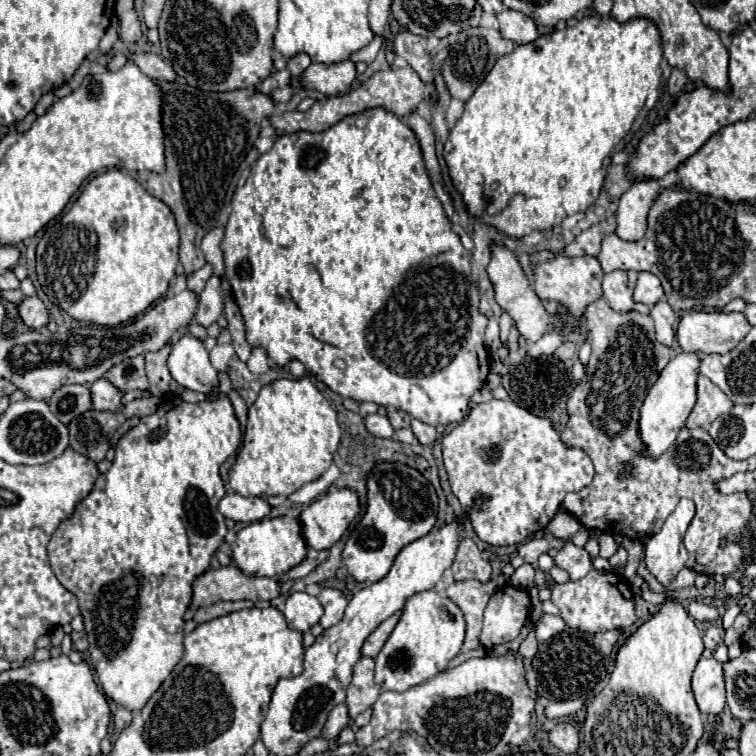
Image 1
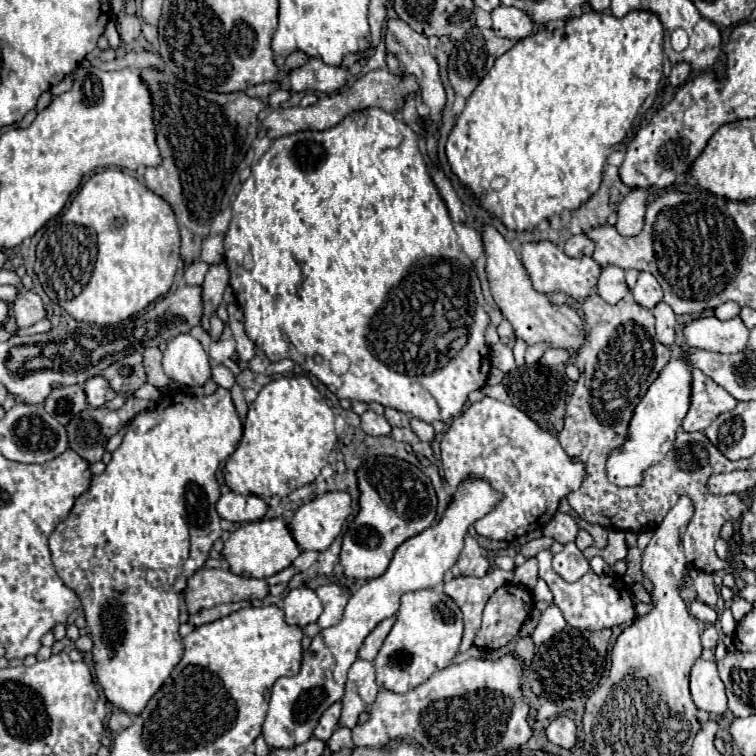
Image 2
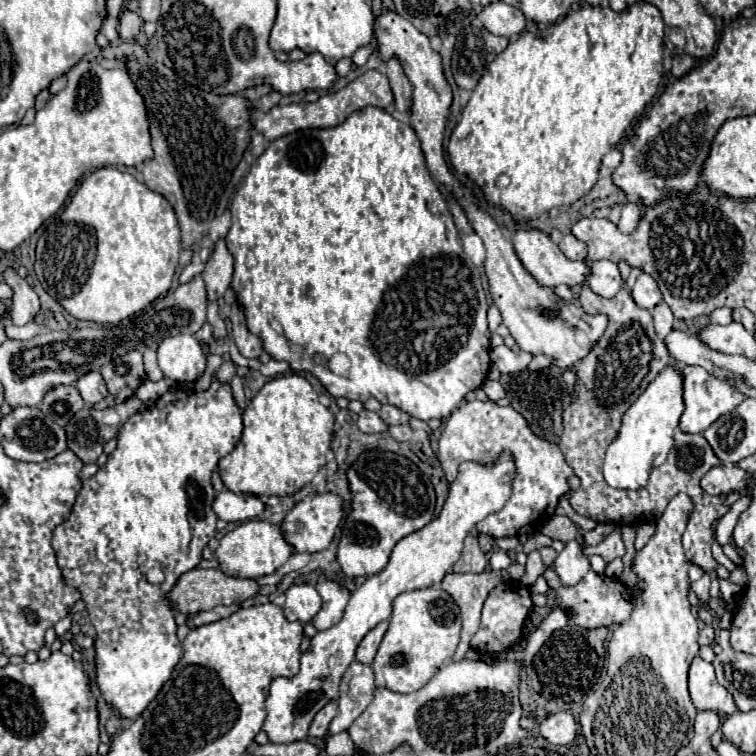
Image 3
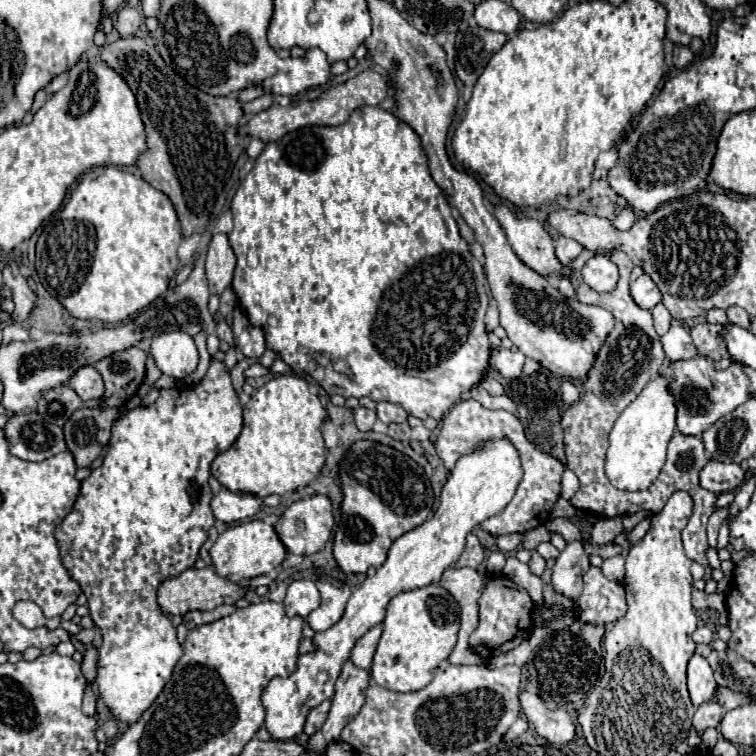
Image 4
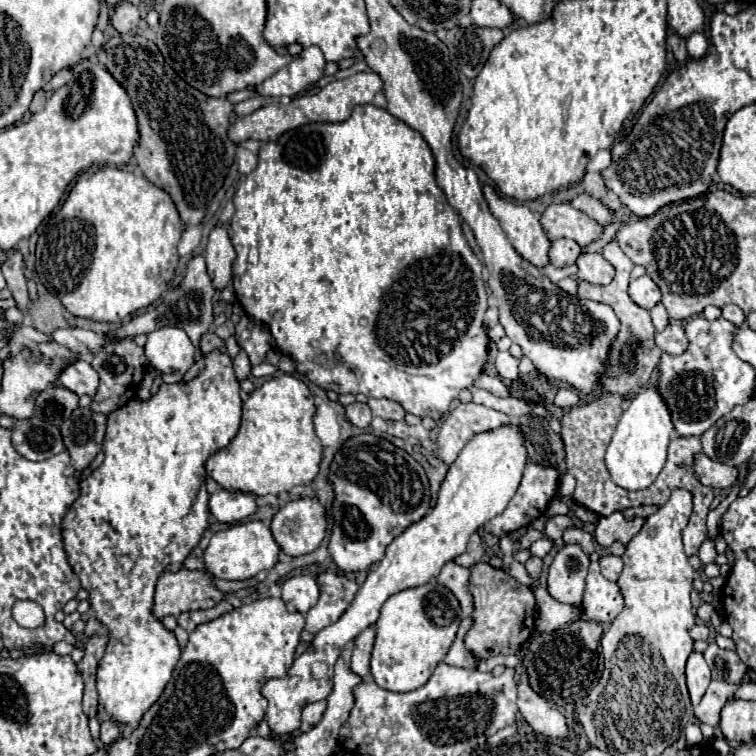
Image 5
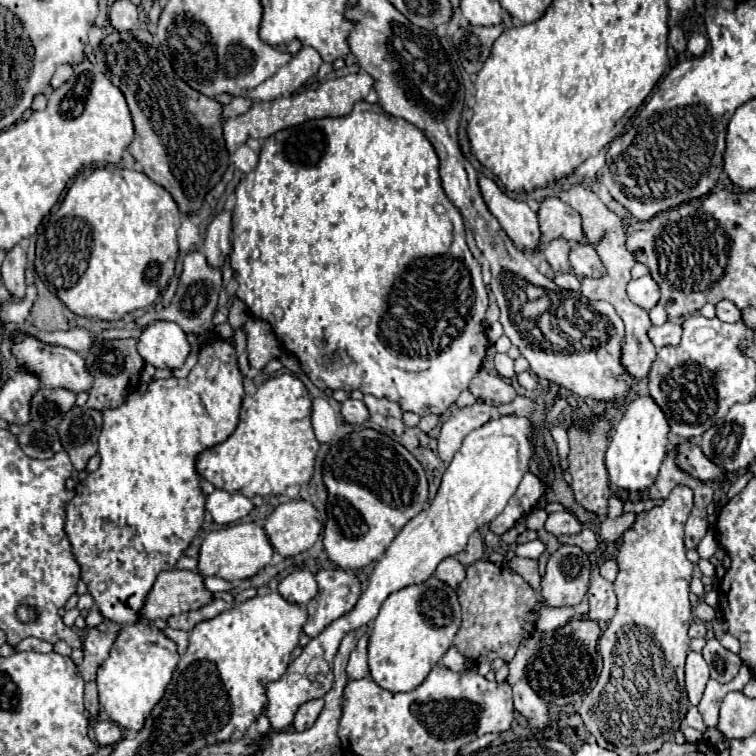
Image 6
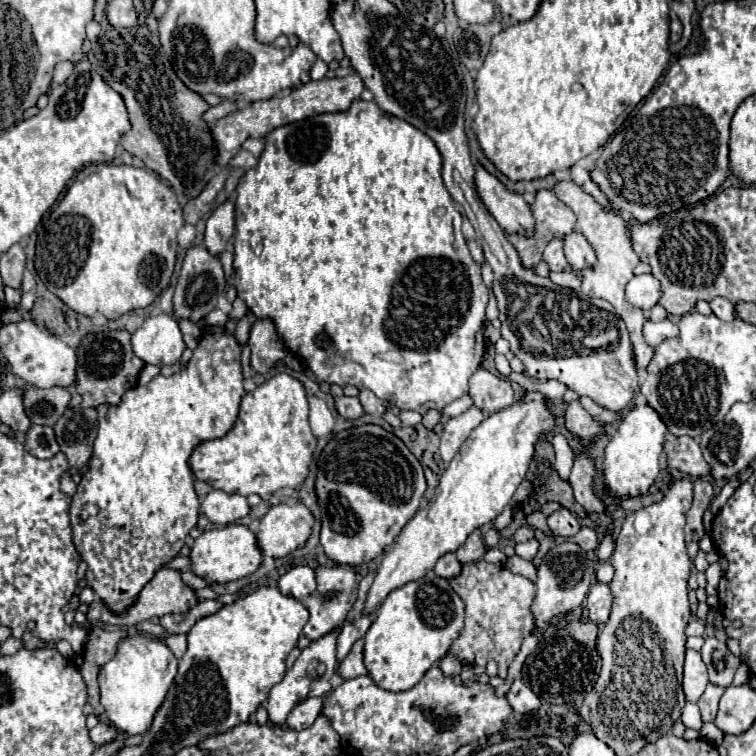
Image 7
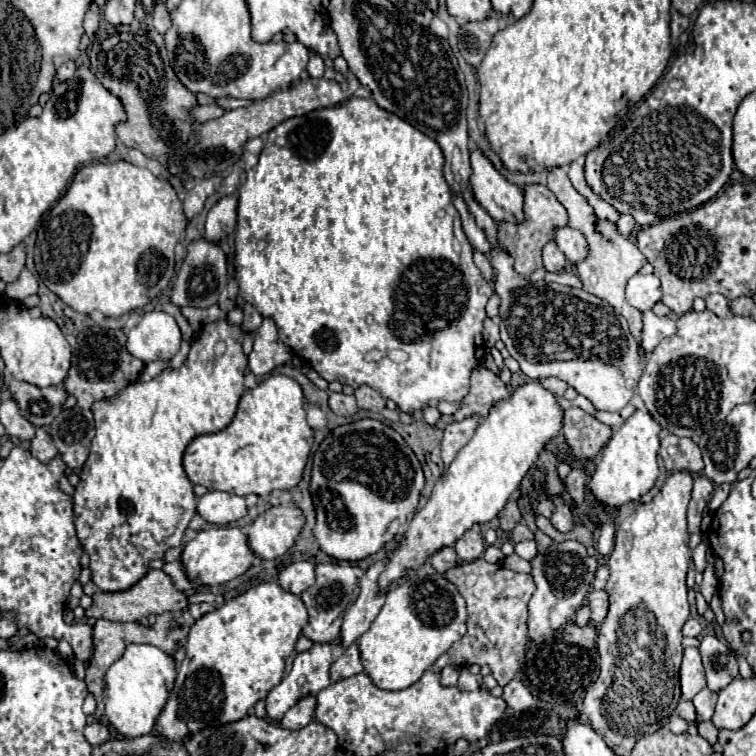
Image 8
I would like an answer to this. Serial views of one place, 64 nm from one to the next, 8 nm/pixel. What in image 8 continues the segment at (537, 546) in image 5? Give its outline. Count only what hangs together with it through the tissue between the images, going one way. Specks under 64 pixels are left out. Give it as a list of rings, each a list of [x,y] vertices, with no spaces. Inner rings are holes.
[[[526,540],[526,542],[518,542],[514,544],[514,552],[518,556],[522,556],[524,560],[532,560],[536,556],[536,542],[534,540]]]

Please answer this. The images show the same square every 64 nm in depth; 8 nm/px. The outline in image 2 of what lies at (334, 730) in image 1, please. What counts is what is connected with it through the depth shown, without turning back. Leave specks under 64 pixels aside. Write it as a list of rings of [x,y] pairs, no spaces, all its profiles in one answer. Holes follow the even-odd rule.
[[[336,702],[336,704],[332,704],[332,706],[320,716],[318,726],[316,726],[316,730],[314,730],[314,736],[316,736],[316,738],[320,738],[320,740],[326,742],[326,740],[332,736],[332,732],[334,732],[336,726],[338,726],[340,708],[342,708],[342,704]]]

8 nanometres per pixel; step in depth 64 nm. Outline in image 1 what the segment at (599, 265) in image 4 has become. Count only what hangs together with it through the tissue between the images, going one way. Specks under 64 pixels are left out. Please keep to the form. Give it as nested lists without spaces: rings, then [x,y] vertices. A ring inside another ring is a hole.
[[[614,270],[614,272],[604,274],[602,290],[604,290],[606,302],[614,310],[618,310],[618,312],[634,310],[636,302],[632,300],[632,286],[628,284],[628,278],[626,278],[624,270]]]

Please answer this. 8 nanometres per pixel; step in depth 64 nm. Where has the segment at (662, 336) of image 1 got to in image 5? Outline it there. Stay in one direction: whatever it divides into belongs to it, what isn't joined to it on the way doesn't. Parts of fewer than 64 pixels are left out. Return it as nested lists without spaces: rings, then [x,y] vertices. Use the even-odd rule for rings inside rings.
[[[656,304],[650,310],[650,314],[652,314],[652,324],[654,324],[656,330],[662,330],[668,324],[668,312],[666,312],[666,308],[662,304]]]

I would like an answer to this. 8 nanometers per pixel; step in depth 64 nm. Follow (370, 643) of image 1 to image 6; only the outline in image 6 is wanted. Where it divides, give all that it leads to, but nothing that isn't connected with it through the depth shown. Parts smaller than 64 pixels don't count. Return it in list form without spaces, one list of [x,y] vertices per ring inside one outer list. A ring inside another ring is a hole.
[[[362,636],[354,648],[354,652],[350,654],[348,666],[346,666],[346,674],[350,678],[366,678],[368,672],[368,636]]]

